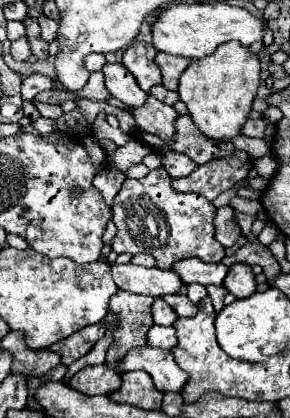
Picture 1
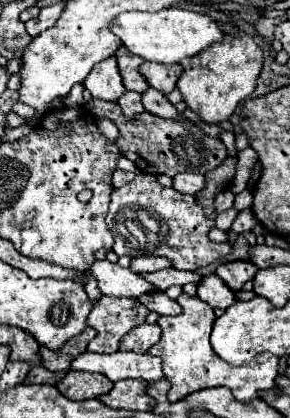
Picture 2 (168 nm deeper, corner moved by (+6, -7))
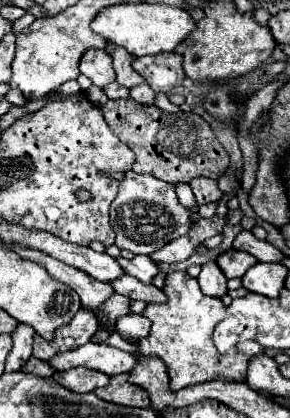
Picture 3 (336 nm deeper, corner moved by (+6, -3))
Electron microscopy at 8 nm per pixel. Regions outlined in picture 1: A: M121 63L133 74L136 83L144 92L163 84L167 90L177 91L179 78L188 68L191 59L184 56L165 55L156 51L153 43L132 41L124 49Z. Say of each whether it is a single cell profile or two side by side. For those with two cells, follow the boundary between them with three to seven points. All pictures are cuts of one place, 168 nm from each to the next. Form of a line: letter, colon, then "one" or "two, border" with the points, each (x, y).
A: two, border (157, 51), (154, 60), (160, 71), (161, 83)

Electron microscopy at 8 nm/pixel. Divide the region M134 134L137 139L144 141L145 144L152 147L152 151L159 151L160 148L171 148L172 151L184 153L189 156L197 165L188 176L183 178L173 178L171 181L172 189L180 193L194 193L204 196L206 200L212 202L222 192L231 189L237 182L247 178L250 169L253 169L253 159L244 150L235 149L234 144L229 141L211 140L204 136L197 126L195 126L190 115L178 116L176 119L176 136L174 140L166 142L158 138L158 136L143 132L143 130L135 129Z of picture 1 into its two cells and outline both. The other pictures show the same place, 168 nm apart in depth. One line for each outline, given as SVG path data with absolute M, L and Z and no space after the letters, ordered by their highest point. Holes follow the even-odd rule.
M190 115L178 116L176 136L172 141L162 141L158 136L139 129L135 129L134 134L137 139L152 147L152 151L159 151L163 147L171 148L172 151L189 156L196 165L202 165L211 160L229 158L235 149L232 142L211 140L204 136L195 126Z
M234 149L229 158L211 160L197 165L188 176L173 178L172 189L180 193L194 193L212 202L222 192L231 189L237 182L247 178L253 159L244 150Z

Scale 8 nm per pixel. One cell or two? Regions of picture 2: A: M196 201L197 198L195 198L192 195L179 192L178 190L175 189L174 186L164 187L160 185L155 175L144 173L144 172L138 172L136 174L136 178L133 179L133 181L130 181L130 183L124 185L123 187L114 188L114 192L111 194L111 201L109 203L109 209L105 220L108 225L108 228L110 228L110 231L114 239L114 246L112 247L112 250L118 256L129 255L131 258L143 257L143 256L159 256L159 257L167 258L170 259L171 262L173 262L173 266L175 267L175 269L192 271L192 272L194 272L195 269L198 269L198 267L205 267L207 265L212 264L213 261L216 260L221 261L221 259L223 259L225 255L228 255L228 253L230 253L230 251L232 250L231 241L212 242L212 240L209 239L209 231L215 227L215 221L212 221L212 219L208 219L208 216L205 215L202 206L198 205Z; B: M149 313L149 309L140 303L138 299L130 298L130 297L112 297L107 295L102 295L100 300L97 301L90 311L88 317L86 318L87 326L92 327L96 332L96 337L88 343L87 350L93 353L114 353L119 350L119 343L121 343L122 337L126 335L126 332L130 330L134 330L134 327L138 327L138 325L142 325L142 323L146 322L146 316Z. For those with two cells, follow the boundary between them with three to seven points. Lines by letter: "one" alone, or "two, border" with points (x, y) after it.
A: one
B: one

